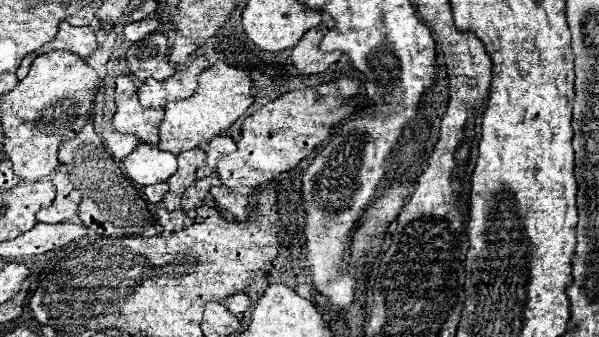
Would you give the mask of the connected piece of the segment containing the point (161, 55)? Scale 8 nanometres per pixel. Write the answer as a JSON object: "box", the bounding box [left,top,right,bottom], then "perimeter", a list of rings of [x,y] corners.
{"box":[127,32,177,80],"perimeter":[[[155,32],[139,42],[133,42],[133,46],[127,50],[127,64],[131,74],[137,80],[167,80],[177,72],[177,68],[167,60],[169,56],[169,42],[167,36],[161,32]]]}

